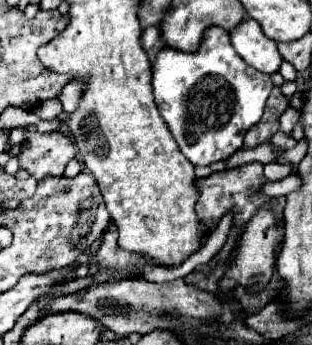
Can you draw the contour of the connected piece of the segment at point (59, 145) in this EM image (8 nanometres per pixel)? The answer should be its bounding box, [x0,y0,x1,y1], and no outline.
[18,133,78,179]

